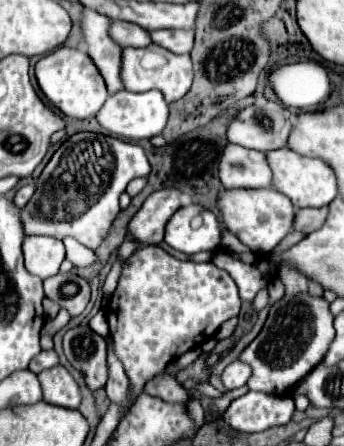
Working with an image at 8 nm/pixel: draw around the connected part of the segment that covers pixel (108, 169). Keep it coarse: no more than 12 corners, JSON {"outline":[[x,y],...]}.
{"outline":[[94,132],[54,152],[20,210],[24,234],[94,250],[128,182],[138,144]]}

